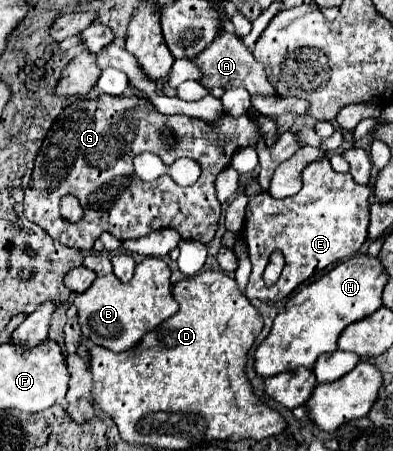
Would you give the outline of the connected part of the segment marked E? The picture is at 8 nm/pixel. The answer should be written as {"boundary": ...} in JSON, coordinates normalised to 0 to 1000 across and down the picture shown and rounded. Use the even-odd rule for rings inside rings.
{"boundary":[[[830,348],[789,361],[768,379],[768,419],[743,437],[697,441],[662,424],[651,401],[636,406],[626,415],[626,437],[636,450],[626,459],[621,539],[641,579],[641,605],[621,645],[626,659],[712,667],[799,605],[855,579],[906,565],[936,525],[941,432],[947,419],[936,410],[901,406],[891,384],[855,384]],[[692,557],[712,557],[723,565],[723,596],[712,619],[692,636],[677,636],[667,605]]]}

